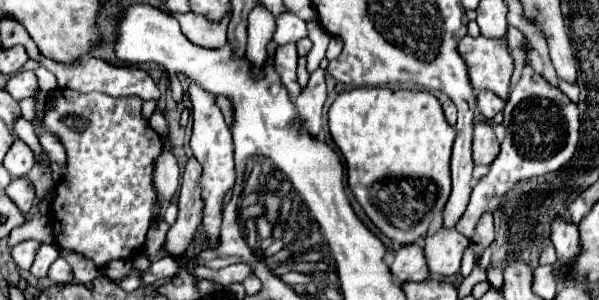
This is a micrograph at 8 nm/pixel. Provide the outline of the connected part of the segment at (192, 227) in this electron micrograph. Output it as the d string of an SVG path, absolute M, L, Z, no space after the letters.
M189 159L183 173L183 183L179 191L179 213L177 221L171 225L165 237L165 251L173 259L183 259L189 243L195 239L201 227L201 165Z

